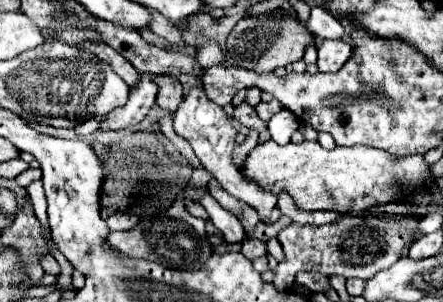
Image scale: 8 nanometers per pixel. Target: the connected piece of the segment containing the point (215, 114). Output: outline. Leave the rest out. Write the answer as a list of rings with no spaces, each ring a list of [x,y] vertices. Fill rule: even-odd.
[[[203,85],[201,87],[191,87],[187,91],[187,95],[183,95],[183,101],[175,113],[175,121],[173,121],[173,127],[175,127],[175,133],[185,137],[195,155],[199,157],[201,165],[219,181],[219,185],[235,199],[241,199],[245,203],[249,203],[257,213],[259,213],[259,219],[261,223],[267,223],[273,207],[277,205],[277,197],[265,189],[261,189],[259,185],[255,185],[253,181],[249,181],[243,171],[233,163],[233,147],[235,147],[235,127],[231,125],[231,119],[227,117],[227,113],[223,111],[223,107],[219,107],[217,103],[209,101],[207,95],[205,95],[205,89]]]

